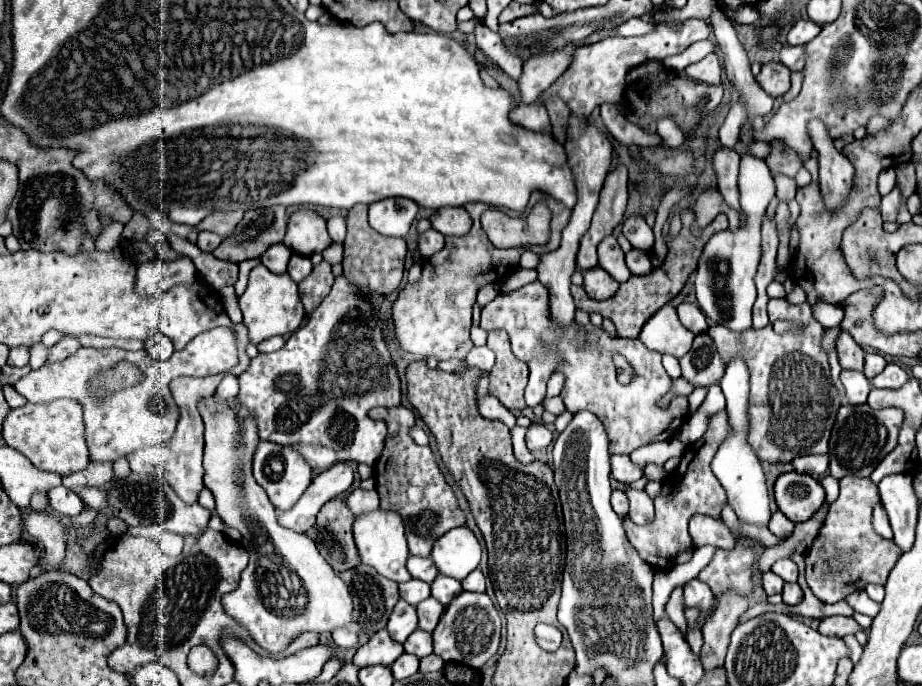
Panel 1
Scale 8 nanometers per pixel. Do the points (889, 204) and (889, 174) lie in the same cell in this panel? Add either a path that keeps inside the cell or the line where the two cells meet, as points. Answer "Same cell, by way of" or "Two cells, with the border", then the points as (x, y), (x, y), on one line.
Two cells, with the border (882, 197), (889, 194), (889, 192), (891, 192), (891, 190), (893, 190), (893, 188), (896, 187)

